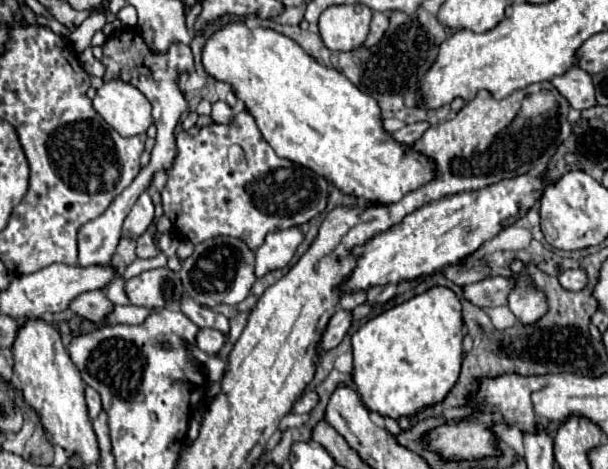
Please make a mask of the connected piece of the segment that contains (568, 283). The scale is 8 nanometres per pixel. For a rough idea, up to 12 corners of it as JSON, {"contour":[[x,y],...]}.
{"contour":[[581,268],[559,276],[563,288],[577,292],[587,286]]}

